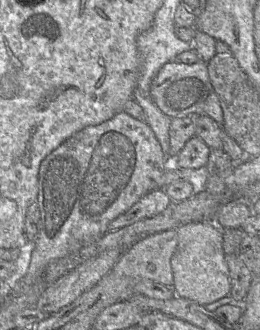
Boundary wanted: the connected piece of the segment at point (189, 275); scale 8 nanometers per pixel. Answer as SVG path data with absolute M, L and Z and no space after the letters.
M192 222L177 229L178 244L171 258L173 290L181 298L206 306L230 294L230 278L222 247L222 230L214 222Z

